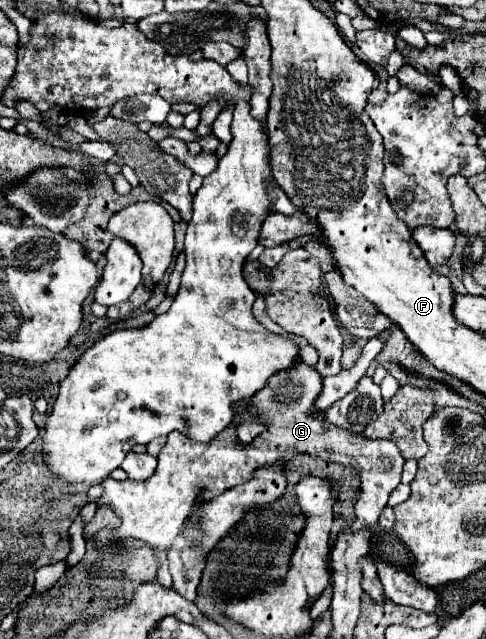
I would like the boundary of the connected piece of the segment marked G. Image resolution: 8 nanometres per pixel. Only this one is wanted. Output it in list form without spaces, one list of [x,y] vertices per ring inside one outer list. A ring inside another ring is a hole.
[[[304,360],[302,362],[294,362],[288,370],[280,370],[278,374],[270,376],[268,384],[260,392],[256,392],[254,398],[248,400],[248,406],[242,406],[242,408],[250,408],[252,416],[258,416],[258,420],[262,420],[266,424],[266,430],[262,434],[258,434],[250,444],[240,444],[238,442],[234,424],[228,426],[222,434],[218,434],[216,438],[212,438],[212,442],[206,442],[206,444],[204,442],[196,442],[196,440],[192,440],[192,438],[188,438],[188,436],[184,436],[180,432],[174,432],[174,434],[168,434],[168,442],[166,442],[166,446],[158,454],[158,468],[154,470],[154,474],[148,480],[136,482],[136,480],[128,478],[124,482],[118,482],[114,478],[104,478],[100,482],[100,486],[104,488],[104,492],[100,496],[100,504],[112,506],[114,514],[124,524],[124,534],[130,536],[130,538],[144,540],[156,552],[156,558],[158,558],[158,582],[162,582],[162,586],[170,586],[172,584],[172,576],[170,576],[170,570],[168,570],[170,568],[168,550],[172,546],[172,540],[182,530],[182,526],[184,526],[184,522],[186,522],[194,502],[198,500],[200,490],[204,490],[204,498],[220,496],[224,490],[234,488],[234,486],[244,484],[246,480],[250,480],[252,472],[256,468],[266,466],[266,464],[274,464],[282,456],[286,460],[290,460],[294,454],[306,452],[306,454],[314,454],[314,456],[320,456],[320,458],[326,458],[326,460],[332,460],[332,462],[338,462],[338,464],[354,466],[360,472],[360,490],[362,490],[362,494],[360,494],[360,498],[356,502],[354,530],[368,528],[372,532],[378,532],[378,516],[380,516],[382,508],[388,502],[388,494],[400,484],[404,458],[398,452],[396,444],[386,440],[386,438],[374,438],[372,440],[372,438],[366,438],[362,434],[342,430],[340,426],[324,428],[324,424],[326,424],[324,412],[322,414],[314,414],[314,404],[316,404],[316,398],[318,398],[318,390],[322,390],[322,376],[312,366],[308,366]]]

